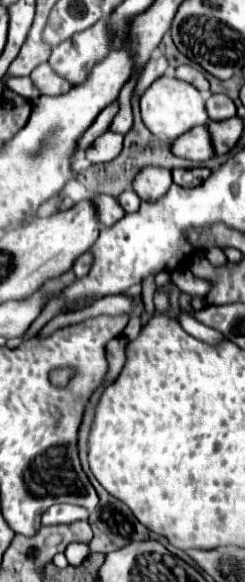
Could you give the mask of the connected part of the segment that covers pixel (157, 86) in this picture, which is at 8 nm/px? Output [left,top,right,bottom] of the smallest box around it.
[140,75,208,141]

